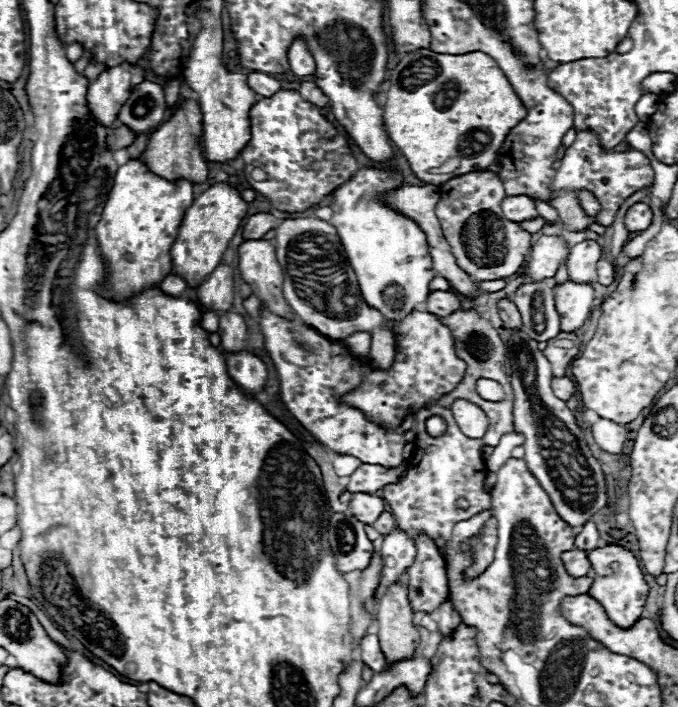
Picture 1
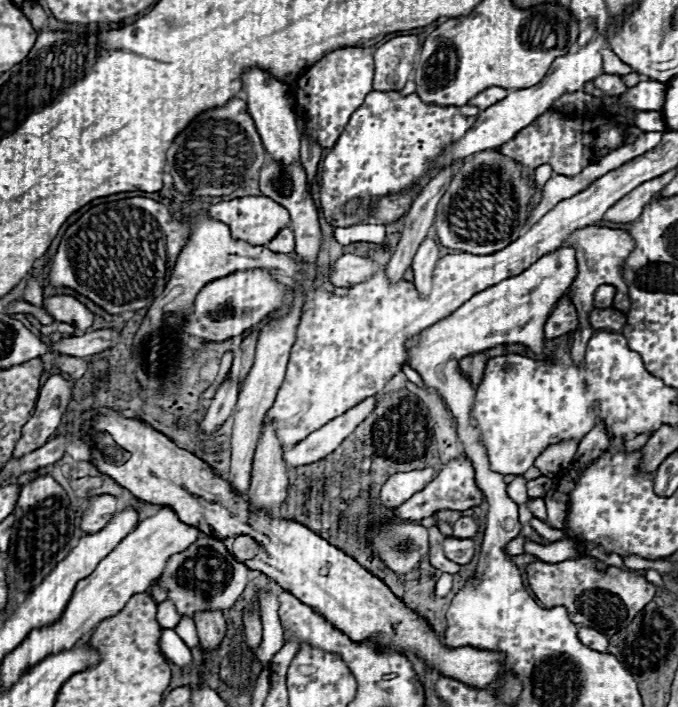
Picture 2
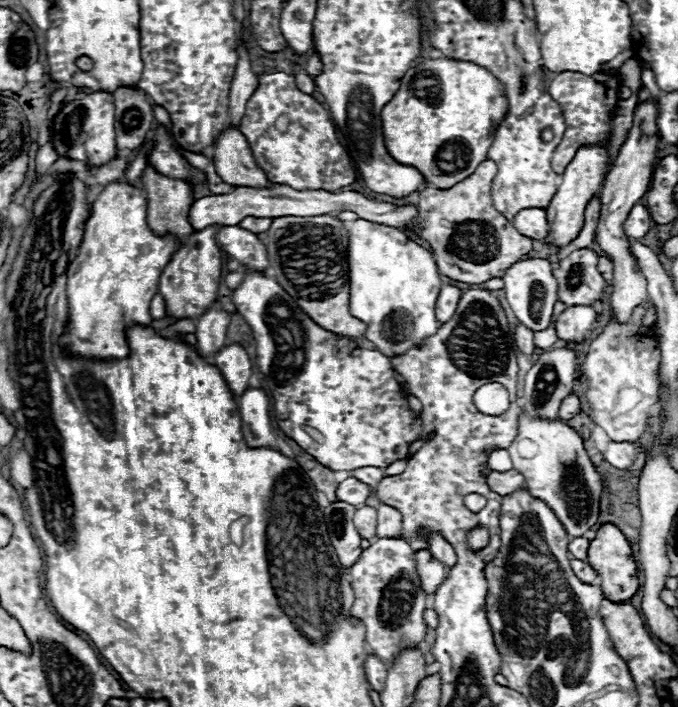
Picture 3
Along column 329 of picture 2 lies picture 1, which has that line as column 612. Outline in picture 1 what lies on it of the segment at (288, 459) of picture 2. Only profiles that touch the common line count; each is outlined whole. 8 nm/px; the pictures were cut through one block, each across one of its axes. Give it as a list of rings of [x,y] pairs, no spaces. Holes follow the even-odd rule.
[[[598,418],[596,424],[592,424],[592,434],[596,444],[610,454],[622,454],[624,442],[626,442],[626,428],[620,424],[614,424],[610,420]]]

